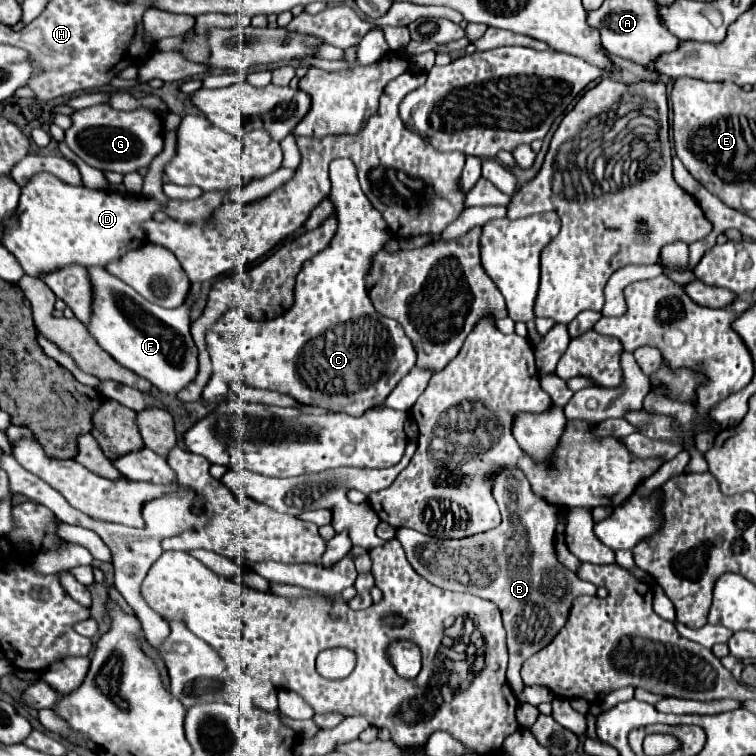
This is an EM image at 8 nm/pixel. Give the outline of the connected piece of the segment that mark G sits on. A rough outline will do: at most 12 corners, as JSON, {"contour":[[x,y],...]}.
{"contour":[[150,108],[72,114],[66,144],[88,166],[128,174],[162,152]]}

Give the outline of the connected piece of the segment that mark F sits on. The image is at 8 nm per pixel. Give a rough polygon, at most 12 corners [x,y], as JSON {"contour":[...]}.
{"contour":[[88,270],[96,342],[176,396],[198,374],[192,304]]}

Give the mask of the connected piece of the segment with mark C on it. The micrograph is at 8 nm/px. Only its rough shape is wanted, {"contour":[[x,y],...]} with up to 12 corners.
{"contour":[[332,160],[338,230],[272,322],[208,330],[228,384],[362,416],[414,368],[372,306],[392,238],[352,160]]}

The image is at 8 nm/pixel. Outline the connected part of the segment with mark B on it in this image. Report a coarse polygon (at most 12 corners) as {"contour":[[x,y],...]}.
{"contour":[[498,470],[498,528],[396,538],[428,582],[500,608],[506,678],[554,640],[586,582],[554,554],[560,508]]}

